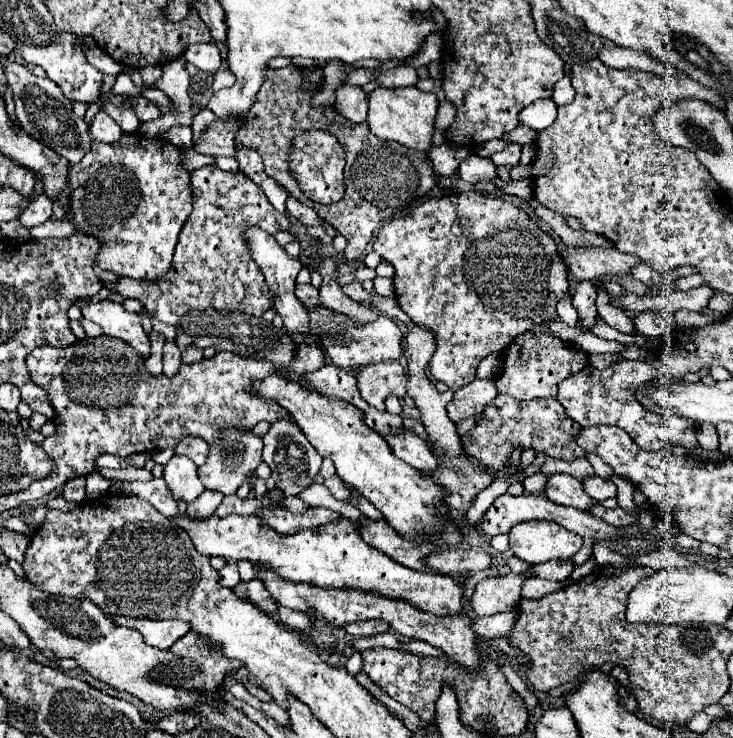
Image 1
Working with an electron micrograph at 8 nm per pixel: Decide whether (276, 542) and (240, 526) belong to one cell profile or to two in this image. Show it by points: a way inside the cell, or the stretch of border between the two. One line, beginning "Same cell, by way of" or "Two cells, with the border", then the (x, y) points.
Same cell, by way of (255, 543)

